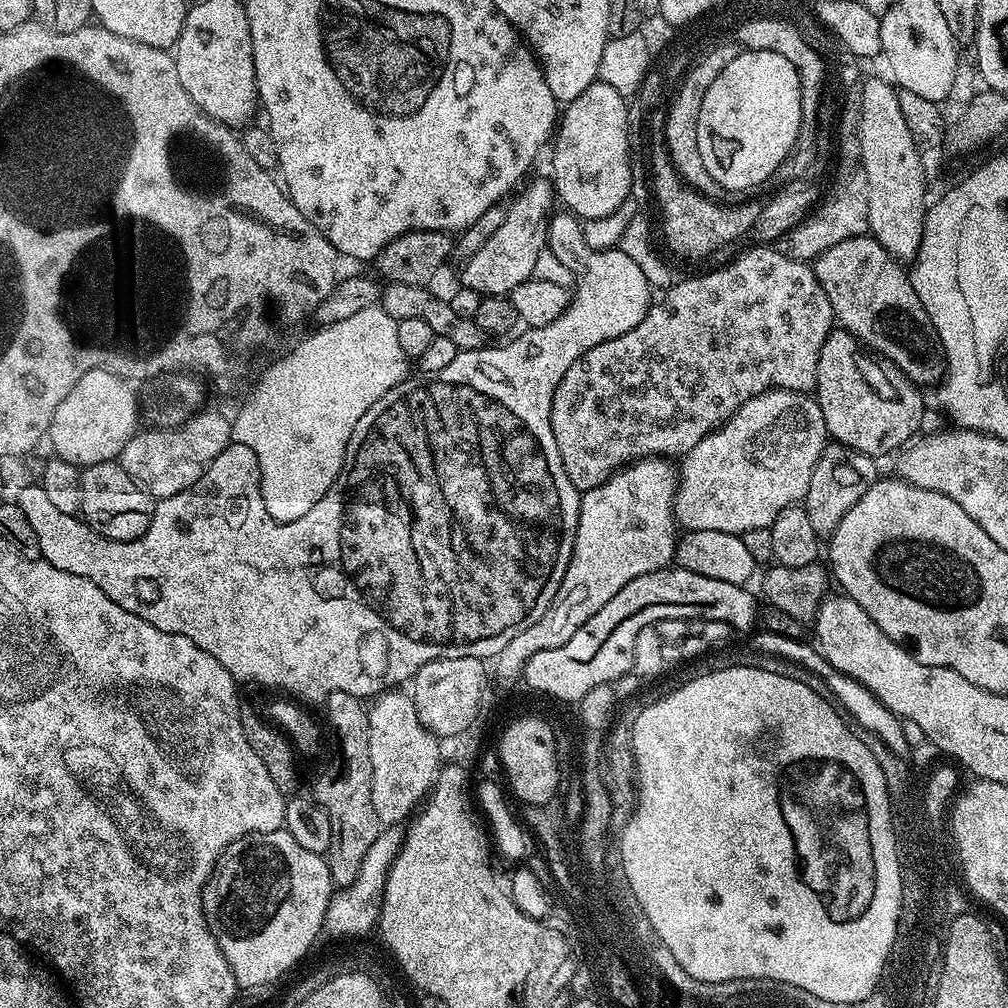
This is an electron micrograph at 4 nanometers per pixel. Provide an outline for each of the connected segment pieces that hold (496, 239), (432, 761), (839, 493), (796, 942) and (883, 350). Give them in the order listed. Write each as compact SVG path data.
M551 179L531 180L523 185L524 193L507 205L508 213L502 226L490 235L476 254L463 261L459 283L479 292L481 297L508 296L514 286L522 286L522 282L533 279L534 262L538 262L538 254L545 251L548 222L554 213L554 189Z
M407 691L380 693L371 701L368 716L374 810L381 825L400 826L417 811L418 805L432 791L436 775L442 767L440 741L419 720L418 710Z
M832 442L825 447L814 466L814 474L810 474L810 486L802 501L802 506L810 514L810 522L820 537L832 537L834 530L838 530L838 522L850 514L850 506L854 506L854 502L866 494L868 487L876 483L876 464L873 457L847 448L844 444Z
M734 666L720 668L716 671L708 670L704 676L685 680L680 689L674 690L668 697L662 698L654 705L641 710L634 722L632 736L636 739L636 756L640 756L638 775L644 780L644 797L640 799L640 808L631 827L627 828L624 839L624 861L627 864L628 876L631 877L633 888L637 896L644 903L648 915L656 926L657 932L668 941L668 947L675 952L674 958L686 973L706 983L722 983L732 979L777 980L788 983L790 986L801 987L815 996L825 996L830 1000L856 1000L872 988L872 980L876 980L877 973L881 972L882 961L888 944L892 940L892 928L896 923L896 904L900 904L900 880L896 875L896 860L892 851L892 836L888 827L887 803L891 802L888 796L886 778L882 774L882 766L878 764L874 754L866 748L855 731L848 729L849 721L838 711L837 705L827 695L819 696L803 679L795 681L793 678L784 678L779 674L767 670L751 668L750 666Z
M871 234L846 238L846 242L830 246L830 250L826 250L814 261L812 269L822 290L826 290L826 298L830 298L835 323L843 331L849 332L865 348L898 366L898 370L902 370L902 374L906 374L906 378L917 386L935 386L944 379L944 349L940 346L940 339L936 327L932 325L930 314L926 314L926 306L922 306L918 294L914 294L911 275L906 271L905 265L895 260Z

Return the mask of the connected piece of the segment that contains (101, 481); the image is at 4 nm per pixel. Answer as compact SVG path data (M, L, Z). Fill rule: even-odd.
M116 460L87 465L80 473L80 485L82 506L79 515L99 536L106 536L109 540L133 540L146 534L156 509L156 500L139 488Z

